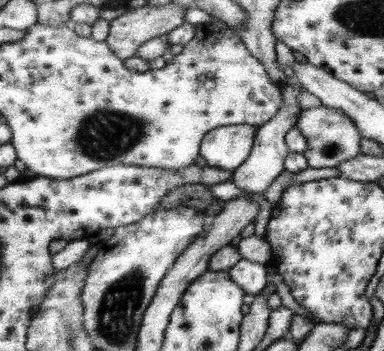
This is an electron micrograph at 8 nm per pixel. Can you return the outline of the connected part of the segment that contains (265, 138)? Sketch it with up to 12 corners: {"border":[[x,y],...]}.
{"border":[[285,84],[277,114],[255,128],[231,183],[262,194],[284,170],[284,135],[301,110],[301,85]]}

